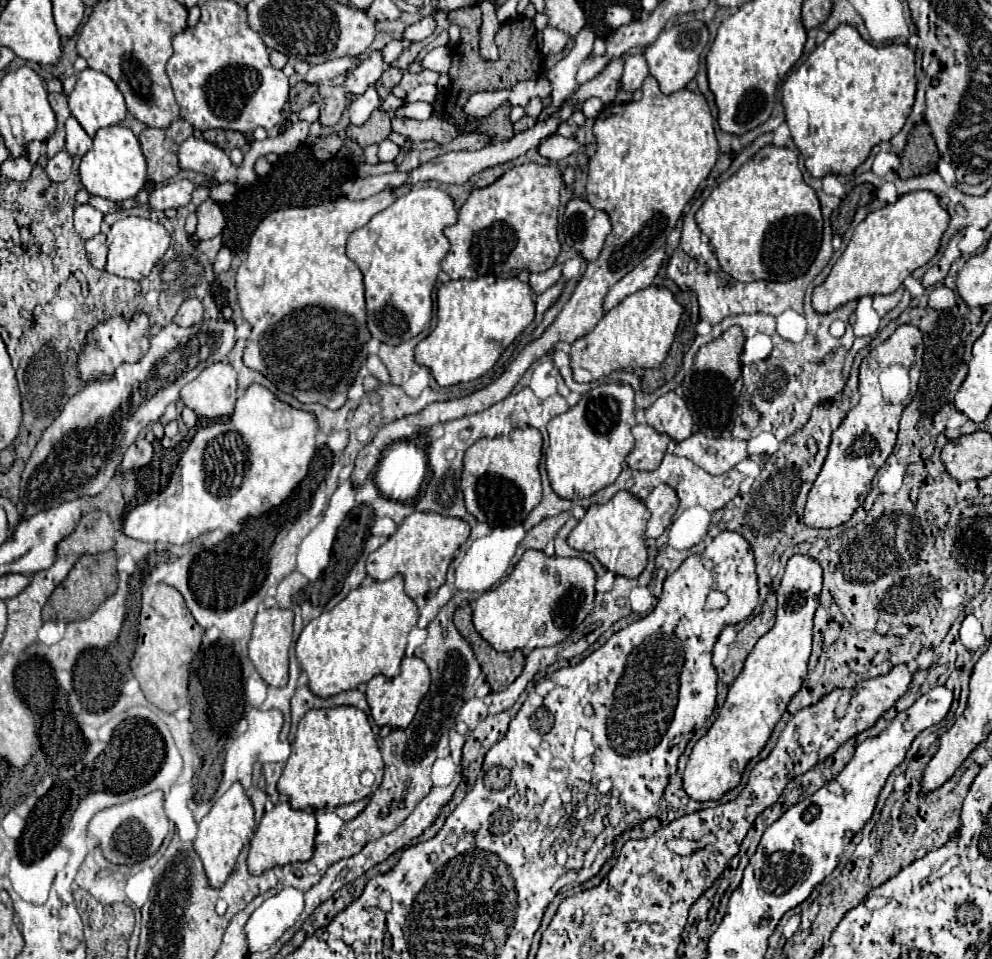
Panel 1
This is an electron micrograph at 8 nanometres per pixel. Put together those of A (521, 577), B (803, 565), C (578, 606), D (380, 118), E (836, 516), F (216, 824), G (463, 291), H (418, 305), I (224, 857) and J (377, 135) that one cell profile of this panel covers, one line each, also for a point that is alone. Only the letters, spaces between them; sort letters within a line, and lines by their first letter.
A C
B
D J
E
F I
G
H

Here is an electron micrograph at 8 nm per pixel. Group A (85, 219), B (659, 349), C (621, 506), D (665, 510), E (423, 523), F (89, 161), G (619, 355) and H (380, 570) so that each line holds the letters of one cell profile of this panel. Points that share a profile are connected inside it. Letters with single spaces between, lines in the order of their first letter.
A
B G
C
D
E H
F

